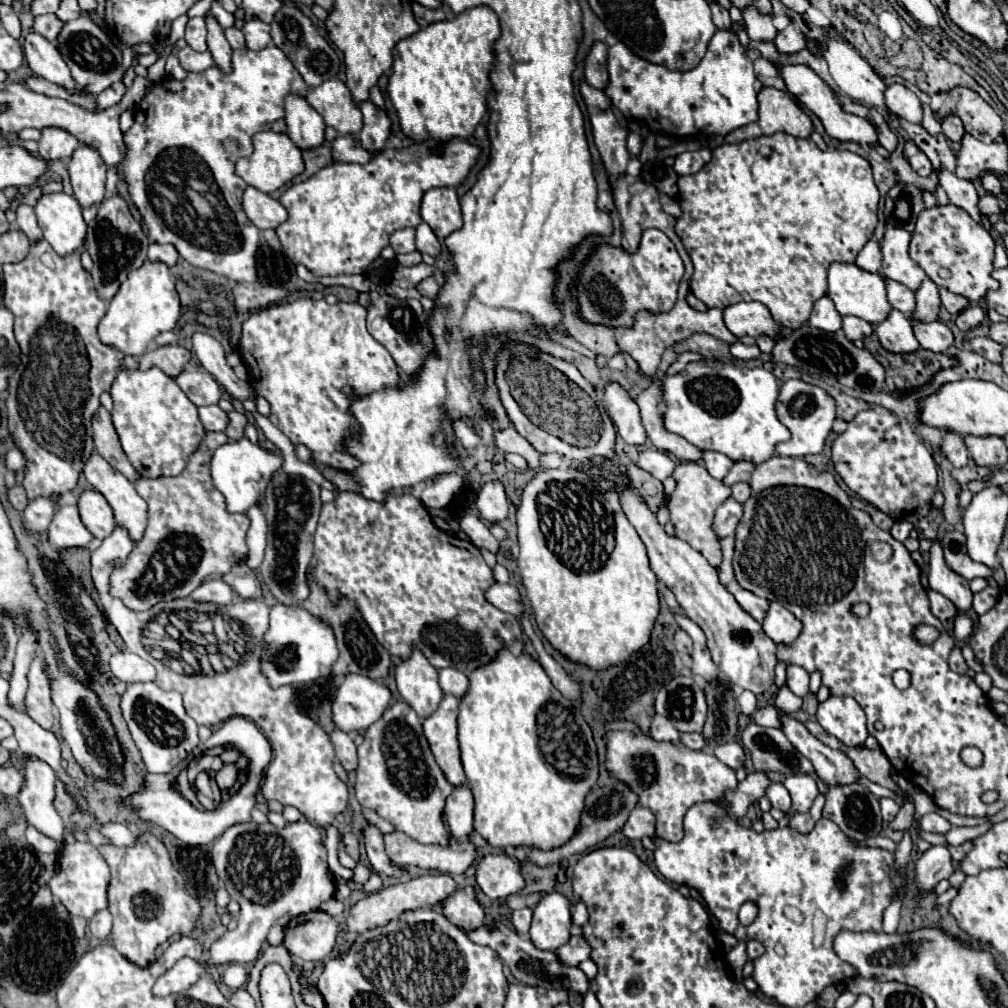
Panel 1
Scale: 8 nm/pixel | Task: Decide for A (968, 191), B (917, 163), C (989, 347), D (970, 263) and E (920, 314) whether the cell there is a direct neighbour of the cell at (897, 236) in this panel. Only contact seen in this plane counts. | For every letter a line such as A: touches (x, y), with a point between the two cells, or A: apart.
A: apart
B: apart
C: apart
D: touches (913, 259)
E: touches (920, 285)

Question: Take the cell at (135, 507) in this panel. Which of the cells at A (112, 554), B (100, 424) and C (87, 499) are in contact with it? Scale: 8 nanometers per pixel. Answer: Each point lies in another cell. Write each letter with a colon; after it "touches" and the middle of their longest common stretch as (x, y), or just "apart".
A: touches (127, 531)
B: touches (114, 467)
C: touches (107, 503)

